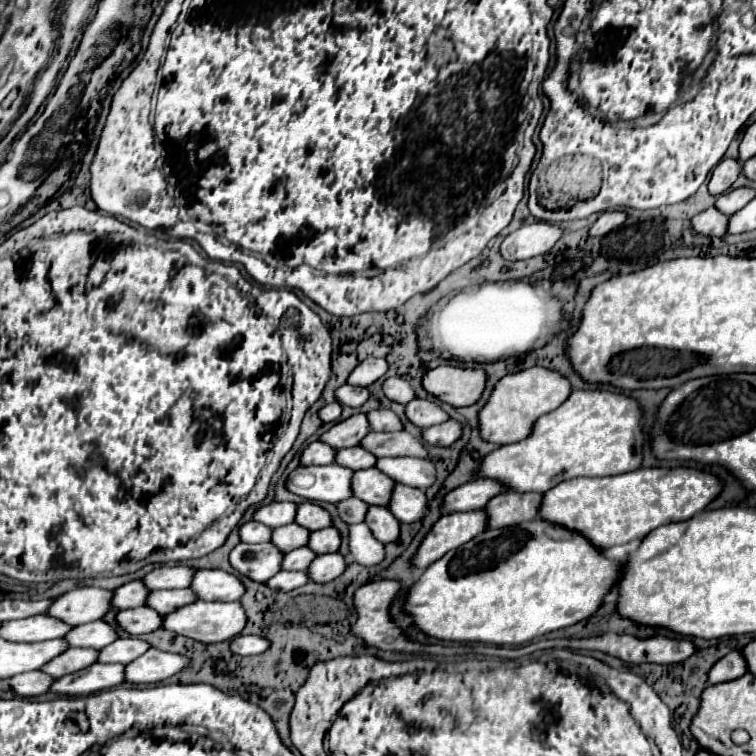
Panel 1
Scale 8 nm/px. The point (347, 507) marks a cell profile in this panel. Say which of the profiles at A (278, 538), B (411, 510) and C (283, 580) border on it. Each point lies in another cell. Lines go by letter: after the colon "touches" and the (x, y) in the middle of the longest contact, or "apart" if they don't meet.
A: apart
B: apart
C: apart

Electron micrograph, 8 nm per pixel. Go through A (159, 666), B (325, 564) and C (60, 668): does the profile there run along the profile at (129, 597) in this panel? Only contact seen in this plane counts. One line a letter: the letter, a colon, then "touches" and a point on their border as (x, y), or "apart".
A: apart
B: apart
C: apart

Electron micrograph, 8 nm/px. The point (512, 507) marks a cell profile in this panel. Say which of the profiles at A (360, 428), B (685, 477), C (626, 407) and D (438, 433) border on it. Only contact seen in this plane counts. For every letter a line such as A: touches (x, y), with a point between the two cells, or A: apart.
A: apart
B: touches (539, 504)
C: touches (523, 492)
D: apart

